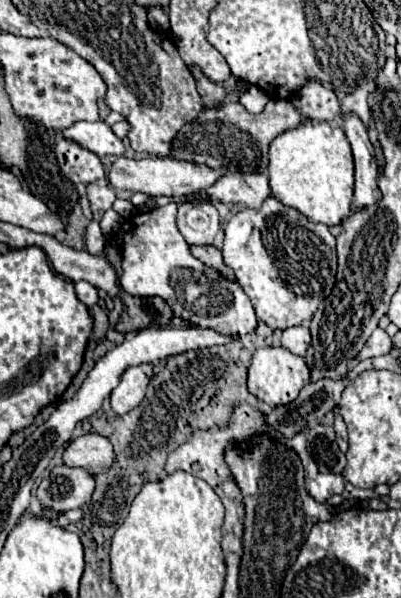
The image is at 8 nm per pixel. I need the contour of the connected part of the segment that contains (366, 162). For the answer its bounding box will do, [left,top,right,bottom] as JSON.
[343,115,381,211]

